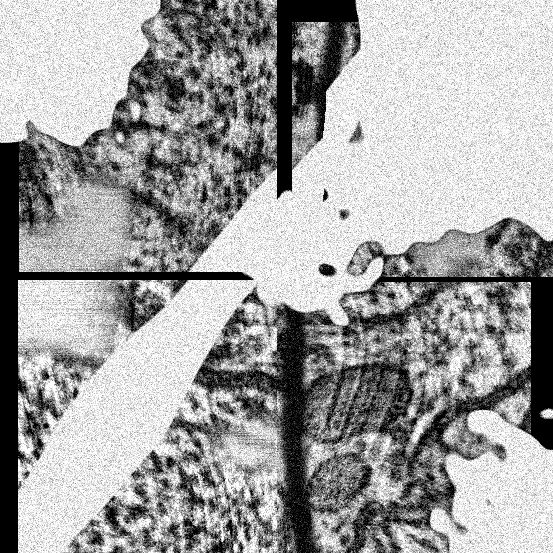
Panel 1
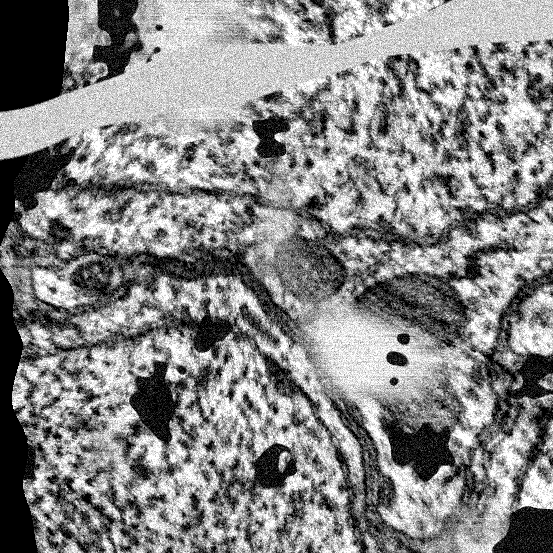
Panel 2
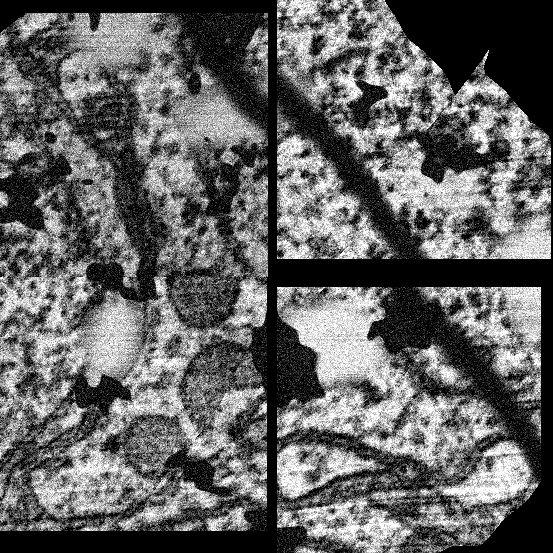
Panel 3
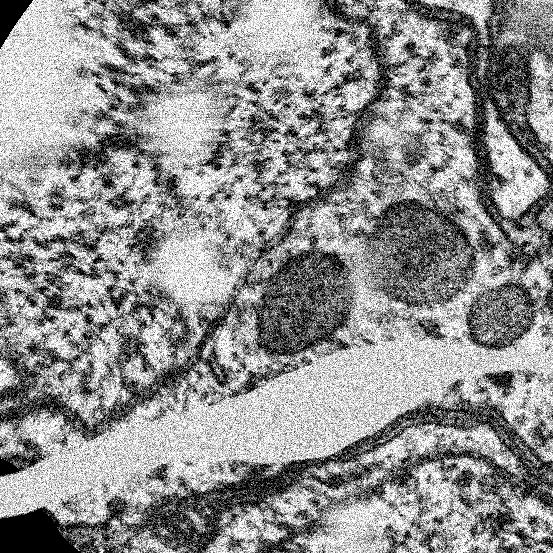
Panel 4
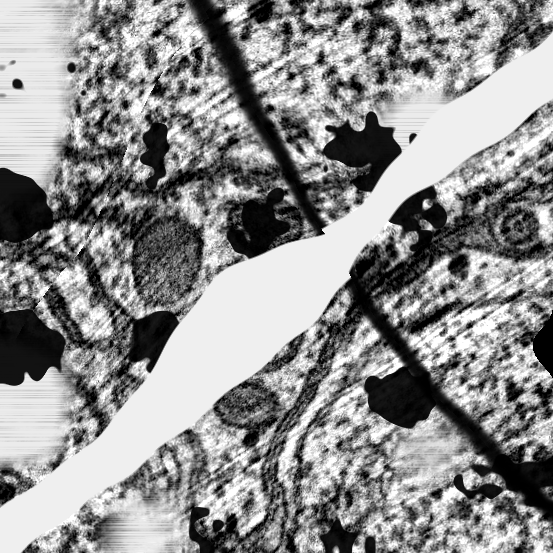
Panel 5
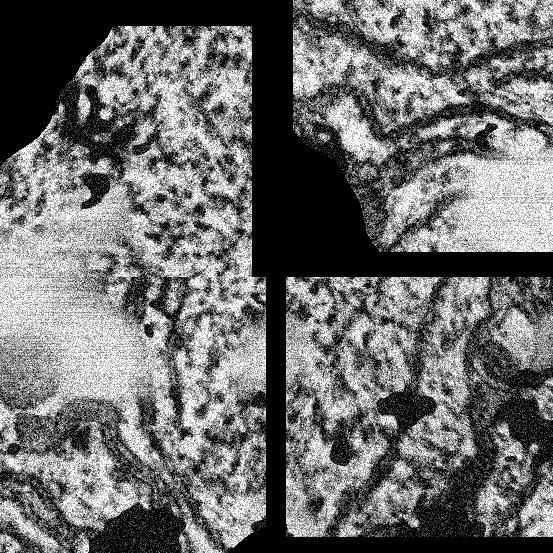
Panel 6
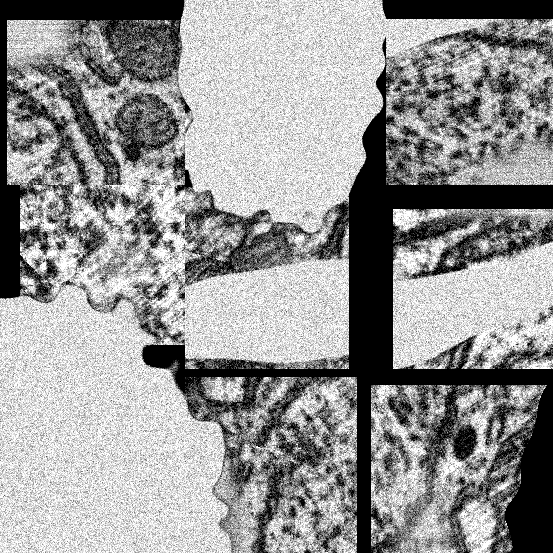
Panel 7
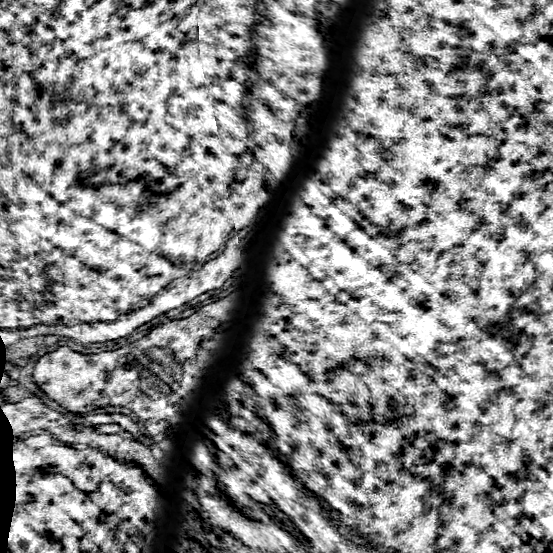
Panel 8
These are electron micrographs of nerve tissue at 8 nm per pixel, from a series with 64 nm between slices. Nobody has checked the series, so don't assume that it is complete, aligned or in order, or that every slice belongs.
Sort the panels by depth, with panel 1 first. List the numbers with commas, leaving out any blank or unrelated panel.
1, 4, 3, 2, 7, 6, 8, 5

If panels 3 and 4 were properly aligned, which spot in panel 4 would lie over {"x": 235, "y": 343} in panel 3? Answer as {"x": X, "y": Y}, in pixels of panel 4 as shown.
{"x": 368, "y": 245}

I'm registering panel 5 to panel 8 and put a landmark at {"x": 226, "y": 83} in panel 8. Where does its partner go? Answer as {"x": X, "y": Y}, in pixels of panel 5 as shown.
{"x": 439, "y": 332}

